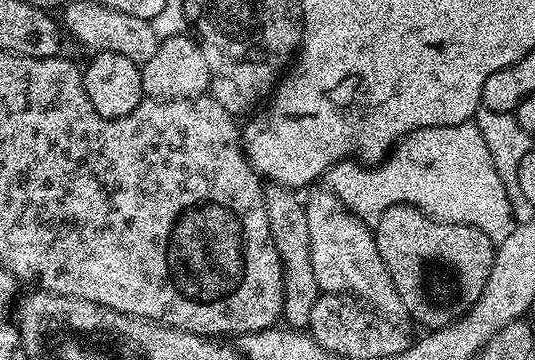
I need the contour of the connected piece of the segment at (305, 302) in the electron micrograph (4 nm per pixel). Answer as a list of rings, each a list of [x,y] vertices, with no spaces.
[[[267,184],[264,192],[268,211],[268,229],[272,235],[272,243],[280,255],[282,278],[284,279],[281,320],[289,328],[302,331],[309,326],[312,319],[312,307],[320,296],[316,274],[312,271],[312,251],[308,239],[306,207],[303,198],[295,190],[287,189],[285,185]]]

